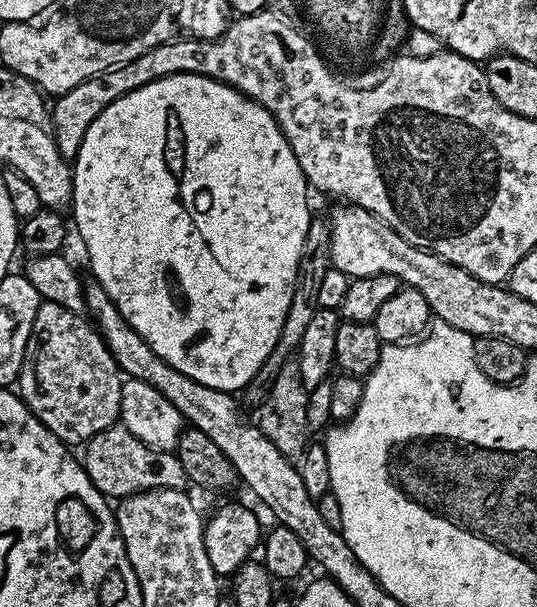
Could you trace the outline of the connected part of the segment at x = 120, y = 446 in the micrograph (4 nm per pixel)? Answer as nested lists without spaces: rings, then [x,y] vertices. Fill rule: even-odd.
[[[119,421],[111,424],[103,433],[95,433],[89,442],[84,444],[83,466],[87,477],[99,489],[99,493],[113,501],[120,501],[127,495],[140,491],[155,489],[182,490],[187,480],[183,473],[183,465],[172,451],[156,451],[151,445],[143,445],[131,429],[124,427]]]

